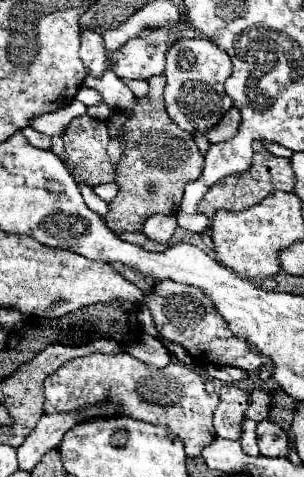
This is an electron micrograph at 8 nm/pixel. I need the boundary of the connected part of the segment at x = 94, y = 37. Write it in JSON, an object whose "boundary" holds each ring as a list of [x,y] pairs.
{"boundary":[[[84,28],[80,32],[80,58],[92,76],[102,76],[102,72],[106,70],[106,50],[102,32],[94,28]]]}

